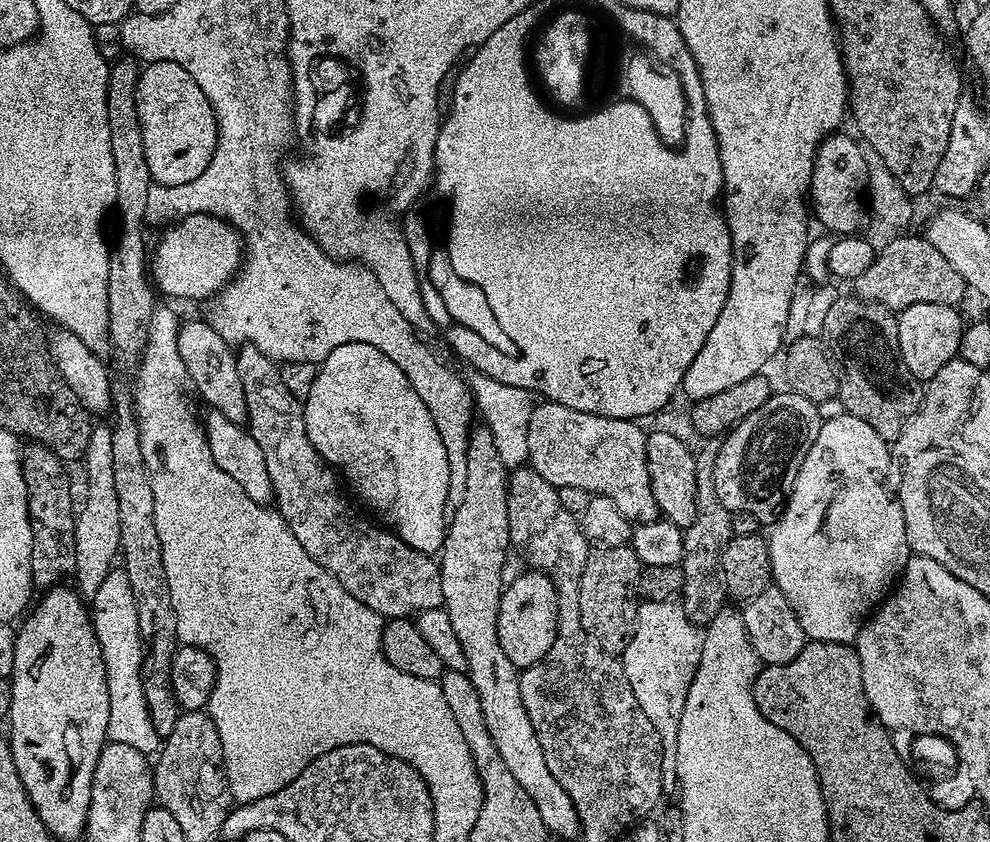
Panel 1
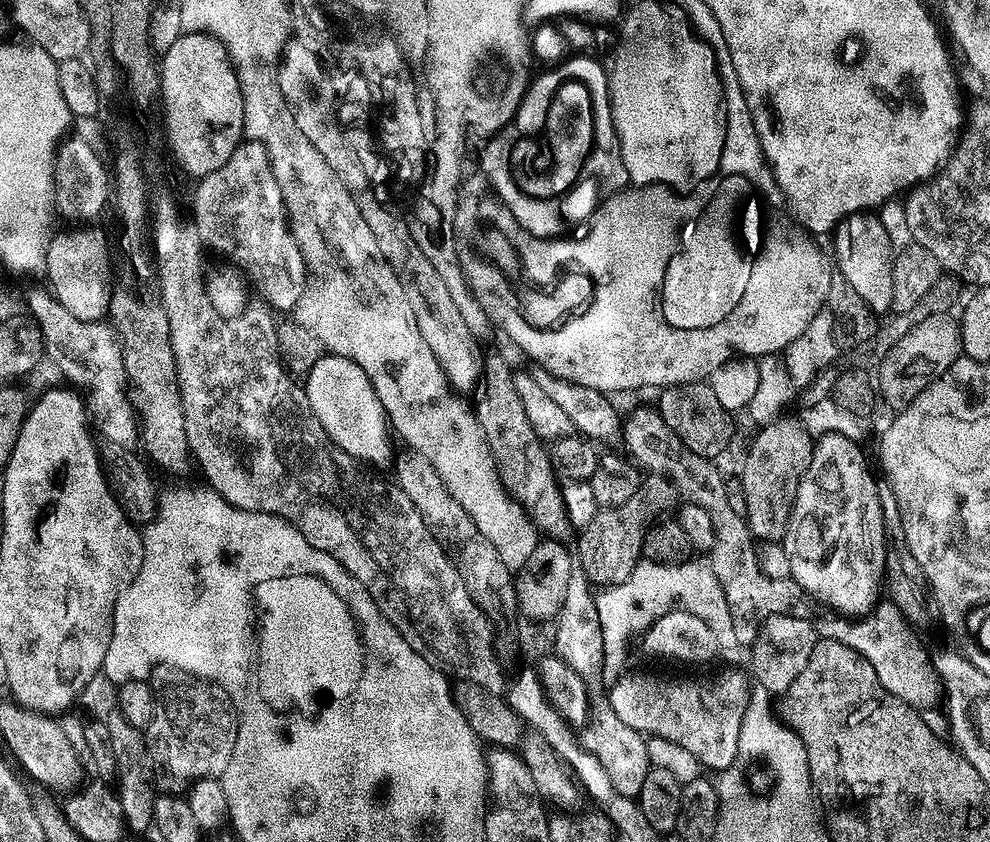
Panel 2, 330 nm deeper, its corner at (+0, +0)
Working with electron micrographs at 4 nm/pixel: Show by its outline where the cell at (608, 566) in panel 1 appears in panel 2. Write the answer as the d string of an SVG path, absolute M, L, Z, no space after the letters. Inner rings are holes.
M645 475L640 481L638 490L622 506L601 508L588 525L579 529L580 541L574 544L578 557L578 566L584 571L589 585L597 589L618 586L632 576L637 564L641 563L644 554L644 539L653 524L675 513L678 508L676 487L664 476Z

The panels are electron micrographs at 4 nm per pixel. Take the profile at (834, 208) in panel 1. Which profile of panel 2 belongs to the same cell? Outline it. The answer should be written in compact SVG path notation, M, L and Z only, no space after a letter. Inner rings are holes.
M868 210L852 212L837 223L832 238L832 244L836 247L834 264L839 275L844 276L846 282L850 282L850 286L854 286L854 291L868 303L872 312L883 314L887 308L891 309L893 307L894 249L890 242L890 234L886 234L886 229L882 227L879 215Z

